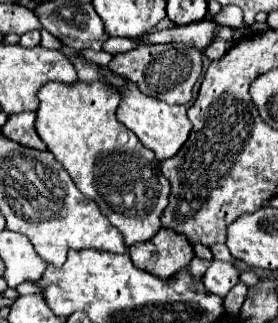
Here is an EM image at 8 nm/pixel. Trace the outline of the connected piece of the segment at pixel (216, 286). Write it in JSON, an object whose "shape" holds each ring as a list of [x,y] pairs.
{"shape":[[[212,260],[212,264],[208,266],[202,282],[204,282],[204,288],[208,292],[224,298],[230,292],[230,288],[234,284],[238,284],[238,276],[240,276],[240,272],[232,264]]]}

